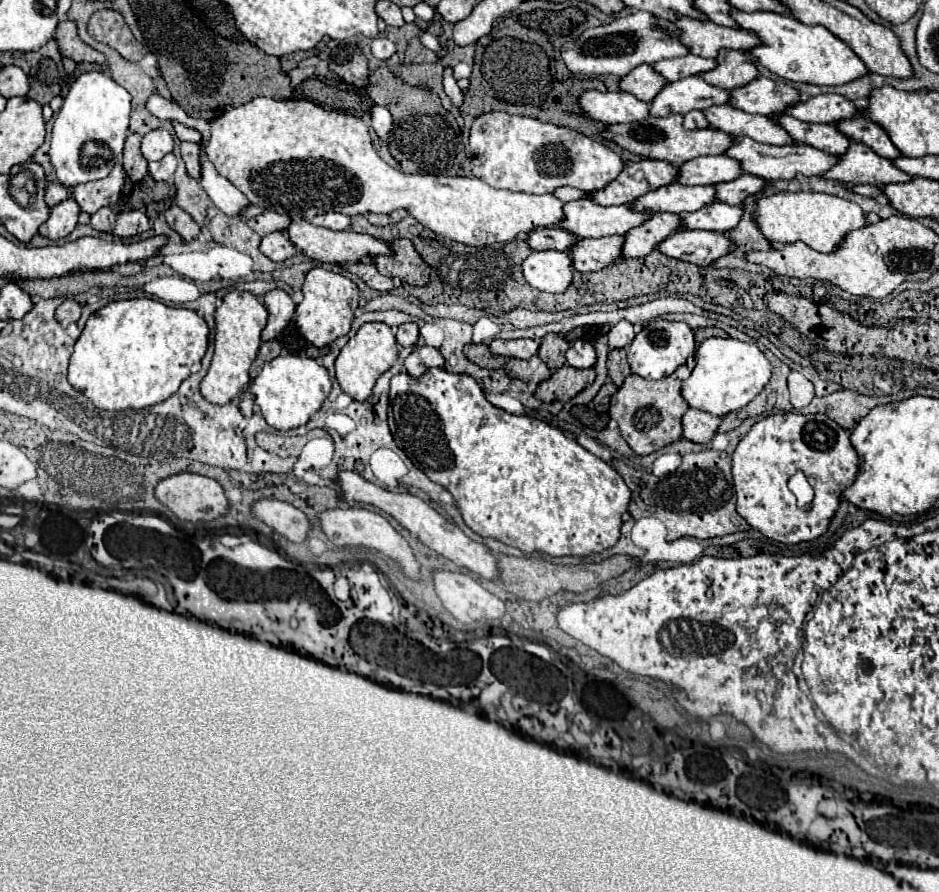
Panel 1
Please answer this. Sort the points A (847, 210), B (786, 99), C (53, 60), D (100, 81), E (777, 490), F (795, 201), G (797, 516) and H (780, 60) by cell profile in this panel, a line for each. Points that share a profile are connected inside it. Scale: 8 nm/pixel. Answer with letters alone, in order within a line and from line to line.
A F
B
C
D
E G
H

